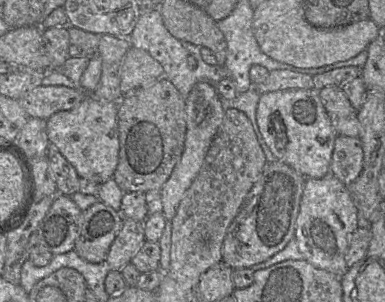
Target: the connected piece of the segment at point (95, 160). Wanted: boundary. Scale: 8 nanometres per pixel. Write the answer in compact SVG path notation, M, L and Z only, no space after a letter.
M87 95L75 108L59 111L47 119L46 131L50 146L59 150L80 178L100 185L113 178L119 158L118 107L118 103Z

